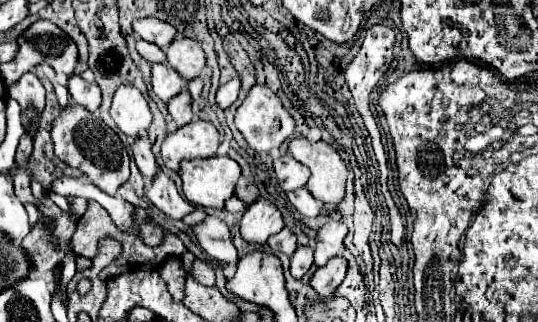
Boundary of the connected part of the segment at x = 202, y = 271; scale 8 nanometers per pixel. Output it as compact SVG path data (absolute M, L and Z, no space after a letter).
M195 260L193 262L193 276L201 282L201 284L207 284L207 286L215 286L215 270L203 262L203 260Z

